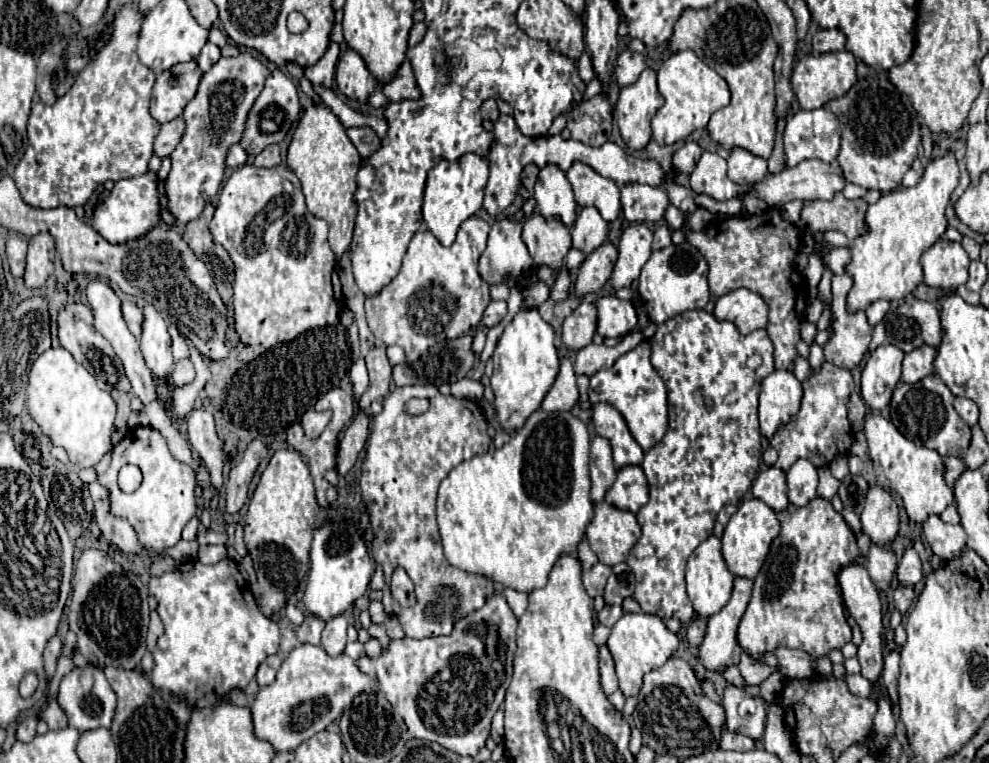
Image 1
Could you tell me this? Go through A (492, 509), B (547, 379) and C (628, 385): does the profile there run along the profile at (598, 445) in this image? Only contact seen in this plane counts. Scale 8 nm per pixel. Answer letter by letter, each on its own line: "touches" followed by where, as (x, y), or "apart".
A: touches (589, 472)
B: apart
C: apart

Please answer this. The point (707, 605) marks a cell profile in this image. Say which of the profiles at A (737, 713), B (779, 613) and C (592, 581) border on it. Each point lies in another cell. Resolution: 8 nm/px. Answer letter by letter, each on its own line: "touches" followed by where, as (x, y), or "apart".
A: apart
B: apart
C: apart

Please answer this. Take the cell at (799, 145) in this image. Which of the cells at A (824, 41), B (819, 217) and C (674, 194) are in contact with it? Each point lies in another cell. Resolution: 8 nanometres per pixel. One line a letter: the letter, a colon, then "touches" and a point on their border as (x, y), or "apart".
A: apart
B: apart
C: apart

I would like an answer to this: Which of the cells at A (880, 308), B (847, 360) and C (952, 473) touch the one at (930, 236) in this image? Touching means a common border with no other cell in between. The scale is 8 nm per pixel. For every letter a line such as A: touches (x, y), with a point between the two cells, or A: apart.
A: touches (877, 299)
B: touches (847, 295)
C: apart

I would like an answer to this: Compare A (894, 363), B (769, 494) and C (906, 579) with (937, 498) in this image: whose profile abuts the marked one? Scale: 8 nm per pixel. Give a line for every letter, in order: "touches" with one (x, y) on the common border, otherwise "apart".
A: touches (875, 410)
B: apart
C: apart

